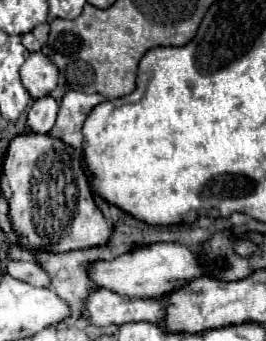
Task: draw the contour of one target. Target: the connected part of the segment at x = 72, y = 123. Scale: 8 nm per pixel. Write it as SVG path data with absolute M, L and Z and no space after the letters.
M68 91L60 103L58 119L50 135L66 141L74 149L80 149L84 145L84 135L82 135L82 125L86 117L92 113L96 105L106 101L104 95L88 95L80 91Z

